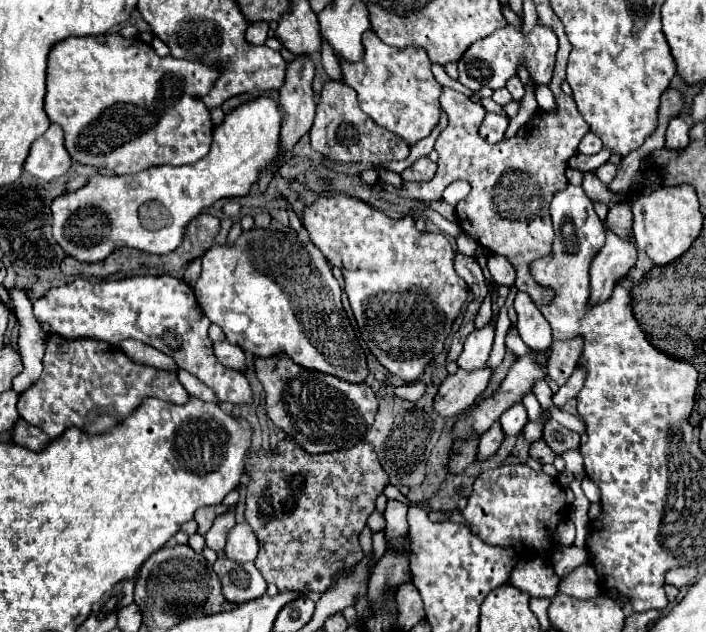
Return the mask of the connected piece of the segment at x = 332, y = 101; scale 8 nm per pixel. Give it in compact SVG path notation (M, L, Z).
M330 80L322 88L316 106L316 118L310 130L310 140L314 150L322 152L334 162L360 162L370 166L382 166L386 162L408 158L408 144L390 130L370 120L370 116L366 116L358 106L354 90L350 90L350 86L346 86L344 82L336 80Z

